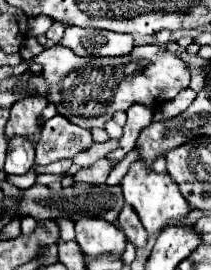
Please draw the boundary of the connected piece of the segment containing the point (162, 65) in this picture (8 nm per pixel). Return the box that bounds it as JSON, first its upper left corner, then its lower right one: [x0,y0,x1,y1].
[33,44,191,130]

